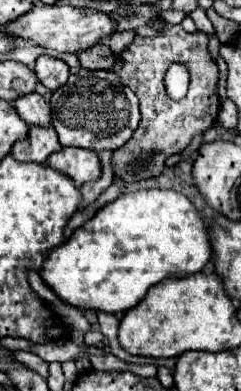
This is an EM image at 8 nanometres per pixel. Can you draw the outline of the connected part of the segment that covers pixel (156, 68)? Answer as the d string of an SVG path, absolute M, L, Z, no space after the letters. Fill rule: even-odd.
M167 24L165 32L157 38L133 38L129 46L121 54L117 54L113 72L129 86L139 102L141 102L141 126L137 134L121 148L113 152L111 168L117 178L123 182L147 180L149 176L159 176L165 168L165 160L171 154L179 154L191 142L195 134L203 134L211 128L219 114L219 96L217 96L217 64L209 54L209 36L204 32L187 34L181 26ZM177 62L183 64L189 74L189 92L183 100L171 100L165 94L165 72L167 68Z

